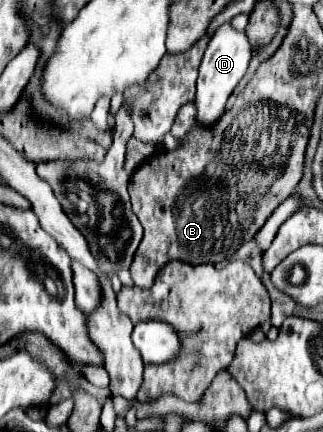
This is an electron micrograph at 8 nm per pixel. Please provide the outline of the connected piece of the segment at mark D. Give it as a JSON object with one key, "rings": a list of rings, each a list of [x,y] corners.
{"rings":[[[223,24],[213,38],[209,40],[209,46],[203,54],[201,66],[199,66],[199,78],[197,78],[197,94],[195,94],[195,108],[197,108],[197,122],[207,126],[221,118],[225,112],[225,102],[239,84],[239,80],[245,76],[247,66],[251,60],[251,46],[245,36],[245,32],[237,32],[229,24]]]}

